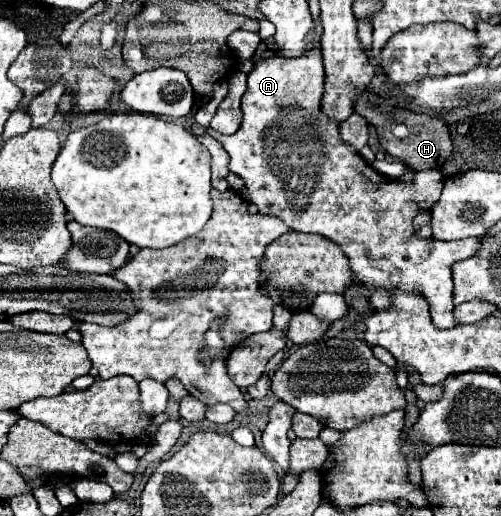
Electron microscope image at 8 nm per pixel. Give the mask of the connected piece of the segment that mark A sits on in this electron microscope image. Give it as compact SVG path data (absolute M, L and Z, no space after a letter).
M320 48L308 50L300 58L288 58L274 54L254 64L252 72L248 74L248 90L242 96L242 112L244 120L240 128L232 136L222 136L214 132L209 123L214 117L218 106L228 93L228 86L217 82L213 86L213 96L195 115L195 121L204 126L212 138L216 138L224 150L230 154L230 172L238 174L250 192L250 202L258 206L258 212L272 214L284 220L292 230L304 234L320 234L330 238L332 242L340 244L344 254L350 260L352 278L360 280L364 288L358 292L358 298L352 302L354 308L360 312L368 312L368 288L400 288L412 290L418 288L430 302L430 314L436 328L452 328L456 322L452 318L452 264L472 258L474 252L480 250L482 238L464 238L456 242L440 242L440 240L420 240L414 238L412 218L418 210L432 208L434 202L440 198L442 190L442 172L440 170L424 170L416 172L412 184L396 182L392 178L380 176L374 172L370 164L358 152L352 152L344 140L340 140L340 128L336 120L328 120L324 110L320 110L320 100L324 96L324 66Z

